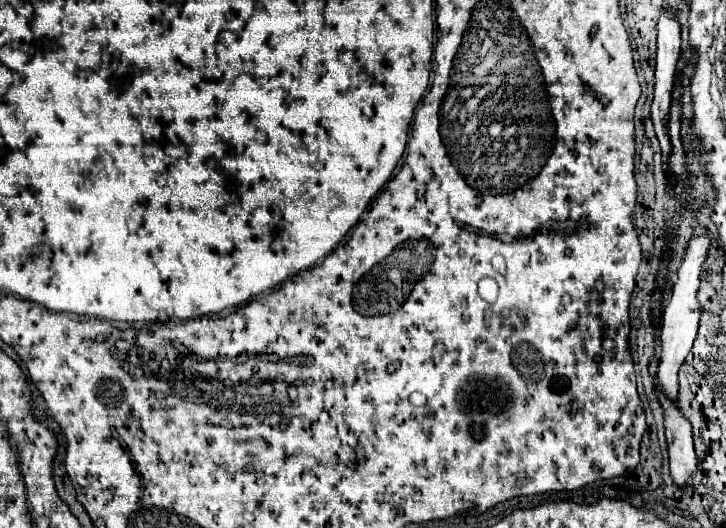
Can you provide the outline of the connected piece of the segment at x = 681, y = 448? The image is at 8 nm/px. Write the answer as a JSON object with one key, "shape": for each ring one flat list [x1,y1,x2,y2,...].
{"shape":[[661,392,657,394,665,408,665,436,669,444,671,476,679,488,685,488,689,486,691,476,697,470,697,456,693,450,691,424,681,416,679,408,673,402,669,402]]}

